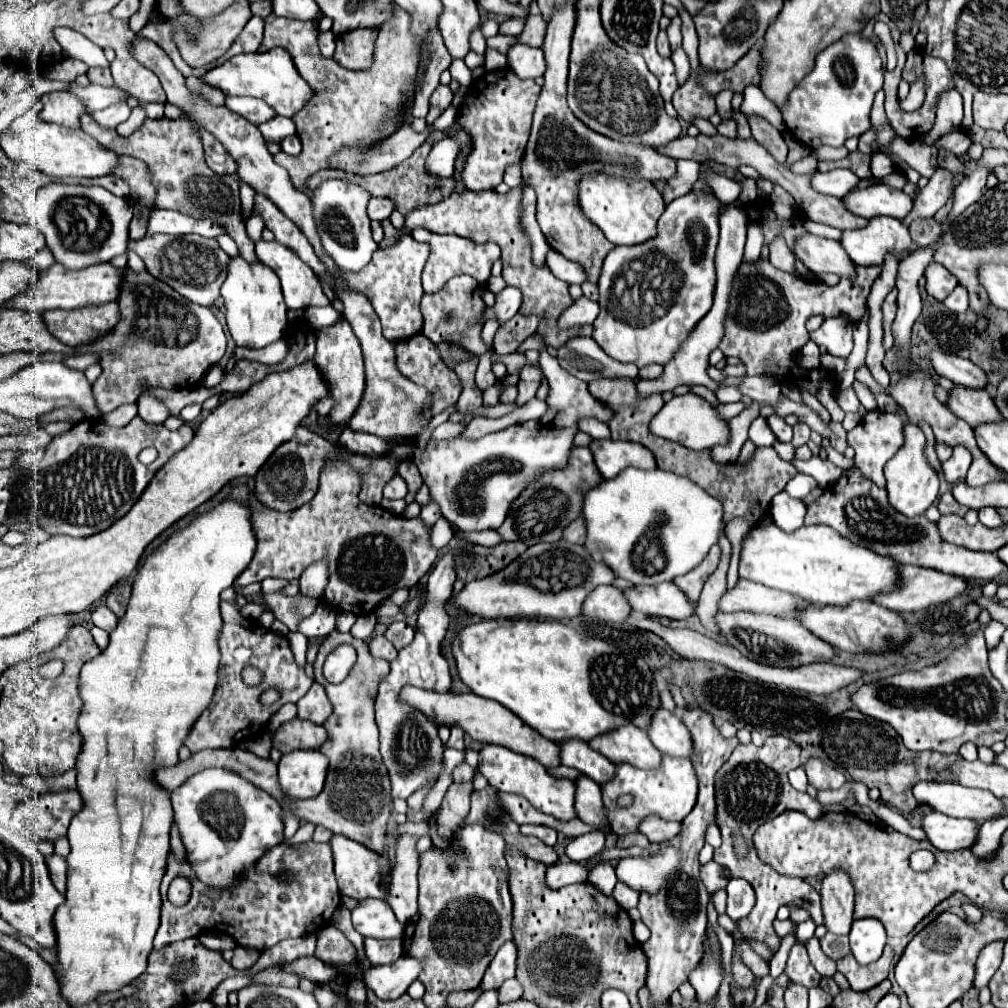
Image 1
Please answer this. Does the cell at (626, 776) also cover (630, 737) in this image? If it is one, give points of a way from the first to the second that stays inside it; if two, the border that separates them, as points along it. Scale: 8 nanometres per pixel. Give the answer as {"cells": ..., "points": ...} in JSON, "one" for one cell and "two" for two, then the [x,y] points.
{"cells":"two","points":[[616,766],[621,765],[621,763],[628,763],[628,766],[633,766],[640,770],[659,770],[659,767],[661,766],[664,756]]}

